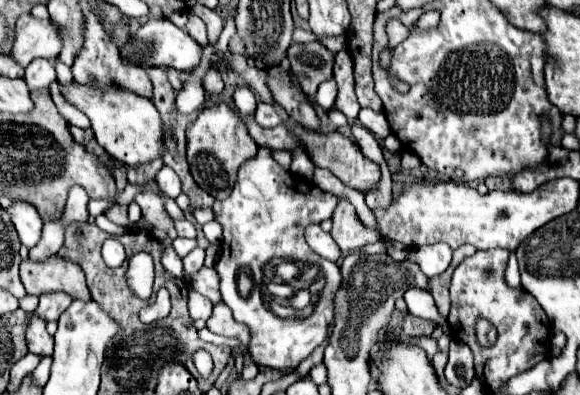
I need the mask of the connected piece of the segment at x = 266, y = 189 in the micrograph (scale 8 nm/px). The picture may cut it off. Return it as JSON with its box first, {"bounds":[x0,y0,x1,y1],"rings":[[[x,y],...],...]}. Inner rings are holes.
{"bounds":[213,148,341,372],"rings":[[[259,148],[257,158],[239,168],[233,194],[213,204],[215,220],[223,226],[221,256],[215,262],[215,270],[221,278],[221,298],[233,310],[235,320],[249,326],[249,354],[253,362],[263,368],[275,368],[281,372],[297,368],[317,346],[327,340],[327,328],[334,318],[333,294],[341,282],[339,268],[309,250],[303,232],[310,224],[320,224],[331,218],[335,206],[337,196],[319,190],[311,180],[301,180],[299,176],[283,170],[271,158],[271,150],[267,148]],[[271,258],[287,258],[293,262],[301,260],[321,266],[325,272],[325,286],[311,316],[280,318],[269,310],[265,302],[261,302],[263,298],[257,292],[257,284],[261,284],[263,266]],[[255,298],[259,302],[255,302]]]}

